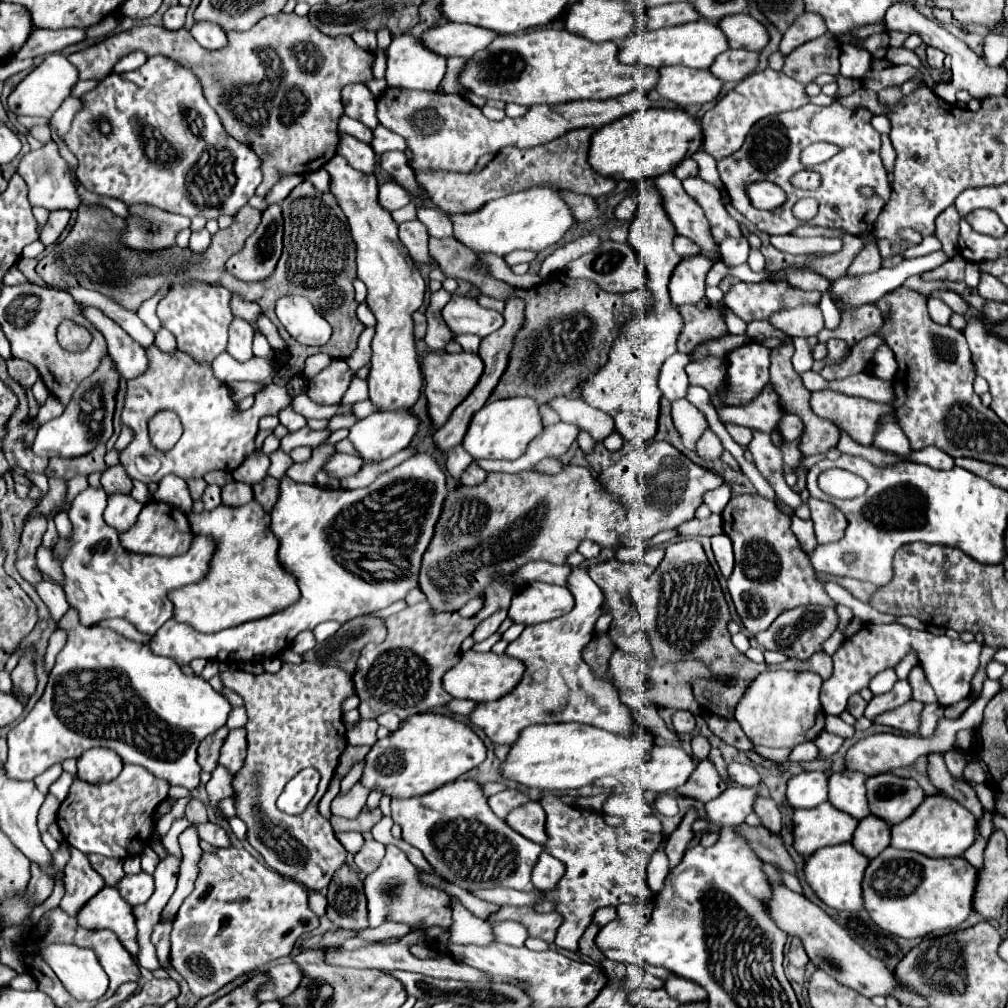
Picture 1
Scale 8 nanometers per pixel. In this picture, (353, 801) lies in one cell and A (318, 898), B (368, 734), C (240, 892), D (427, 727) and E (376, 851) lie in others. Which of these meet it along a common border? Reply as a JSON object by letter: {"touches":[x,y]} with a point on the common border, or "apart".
{"A":"apart","B":"apart","C":"apart","D":{"touches":[363,785]},"E":"apart"}

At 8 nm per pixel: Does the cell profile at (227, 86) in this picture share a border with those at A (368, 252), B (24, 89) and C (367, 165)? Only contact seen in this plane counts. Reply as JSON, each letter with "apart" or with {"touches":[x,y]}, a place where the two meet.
{"A":{"touches":[329,160]},"B":{"touches":[73,66]},"C":{"touches":[337,143]}}

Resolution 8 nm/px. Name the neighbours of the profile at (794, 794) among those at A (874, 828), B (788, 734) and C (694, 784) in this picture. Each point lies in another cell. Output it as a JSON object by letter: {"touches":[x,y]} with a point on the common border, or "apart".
{"A":"apart","B":"apart","C":"apart"}

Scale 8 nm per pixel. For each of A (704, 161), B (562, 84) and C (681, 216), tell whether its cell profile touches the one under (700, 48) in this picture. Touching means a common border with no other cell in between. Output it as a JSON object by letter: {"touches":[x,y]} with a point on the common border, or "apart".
{"A":"apart","B":{"touches":[634,64]},"C":"apart"}

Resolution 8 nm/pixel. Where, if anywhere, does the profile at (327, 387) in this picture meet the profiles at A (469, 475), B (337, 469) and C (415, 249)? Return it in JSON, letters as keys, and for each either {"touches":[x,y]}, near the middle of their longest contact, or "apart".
{"A":"apart","B":"apart","C":"apart"}

